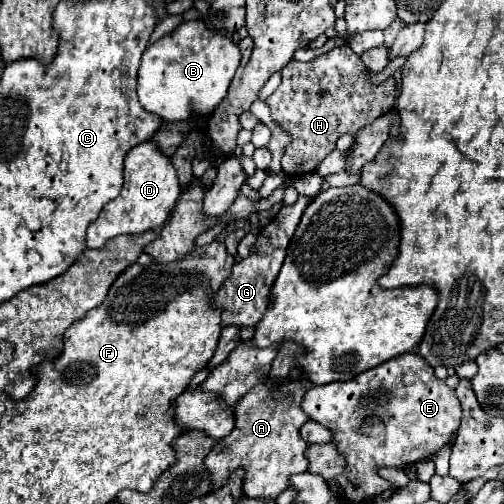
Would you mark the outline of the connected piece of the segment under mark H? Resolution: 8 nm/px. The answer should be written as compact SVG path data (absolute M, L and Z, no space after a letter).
M348 45L332 49L310 63L290 61L282 69L282 83L266 99L272 119L292 135L292 143L282 157L282 171L290 177L314 173L320 161L336 149L336 139L344 133L356 135L362 127L394 107L398 85L390 77L384 83L370 83L372 73Z

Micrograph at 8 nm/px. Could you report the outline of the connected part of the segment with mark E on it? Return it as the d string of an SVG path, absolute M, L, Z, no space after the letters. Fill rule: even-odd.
M412 351L394 357L376 369L360 373L350 381L336 381L334 385L308 389L302 399L302 409L312 421L318 421L334 433L332 443L346 457L346 469L340 479L336 477L328 481L328 485L356 503L380 495L384 489L392 487L388 481L378 477L380 467L404 469L424 457L432 457L438 449L448 445L460 425L462 415L454 389L434 375L434 367L428 365L424 357ZM380 411L386 425L384 435L378 439L362 435L358 429L362 421L366 417L378 417Z

